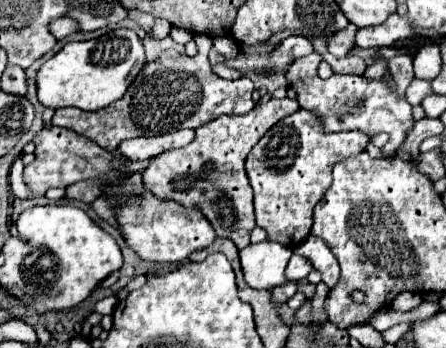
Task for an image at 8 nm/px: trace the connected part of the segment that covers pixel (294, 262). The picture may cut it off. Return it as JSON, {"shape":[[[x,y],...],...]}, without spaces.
{"shape":[[[294,253],[288,261],[288,267],[286,267],[286,279],[302,281],[310,271],[312,271],[312,263],[306,257]]]}

